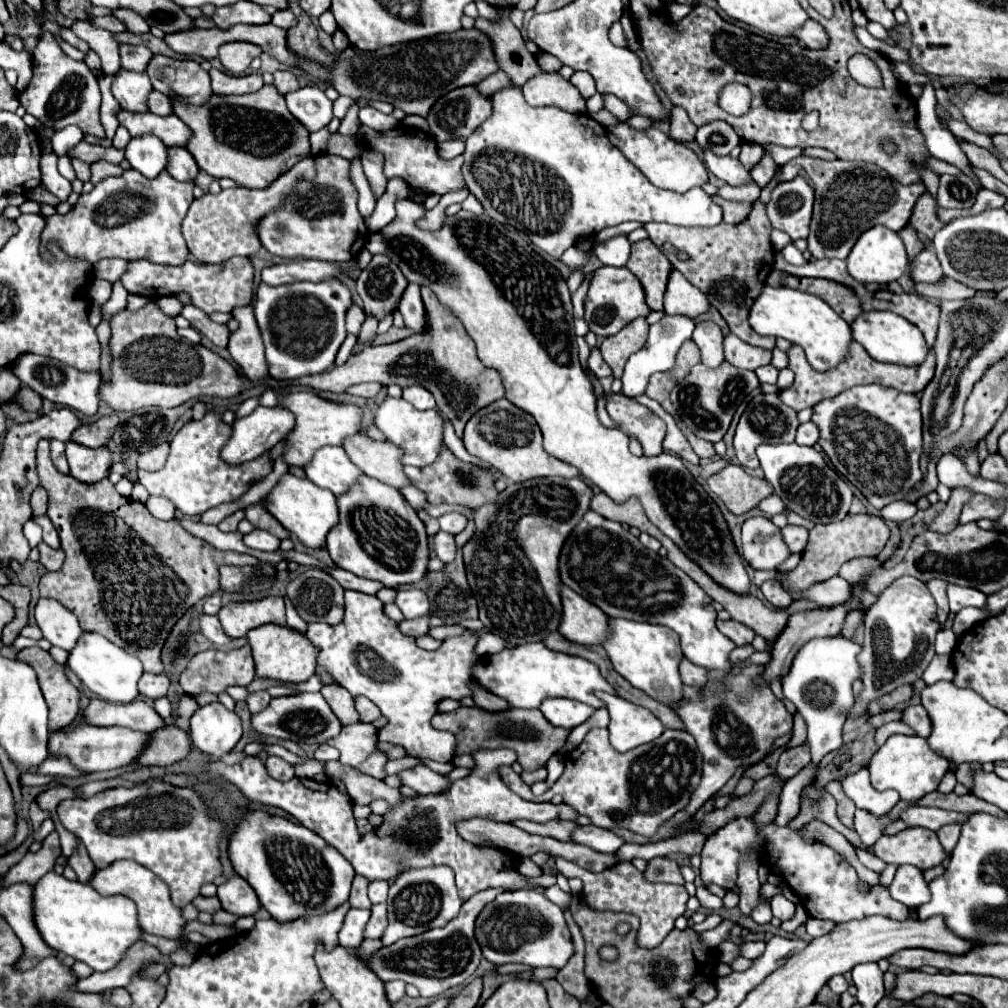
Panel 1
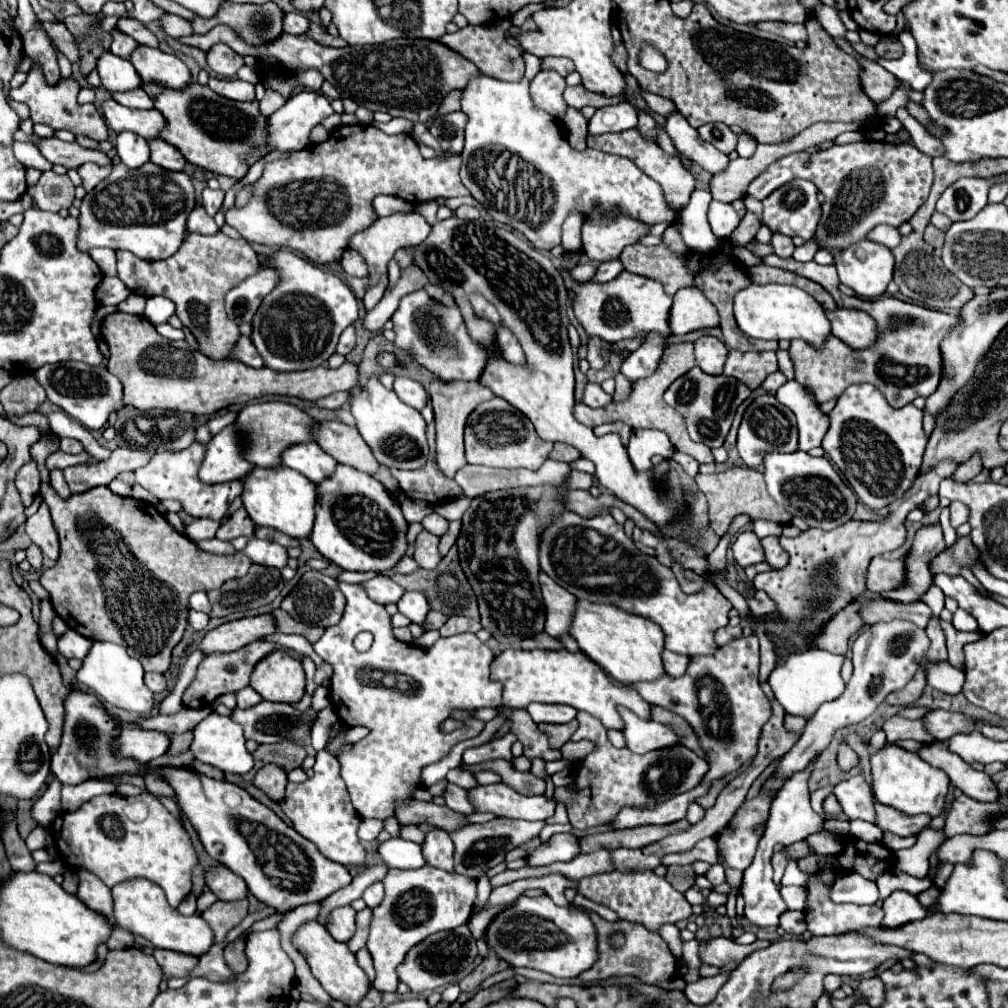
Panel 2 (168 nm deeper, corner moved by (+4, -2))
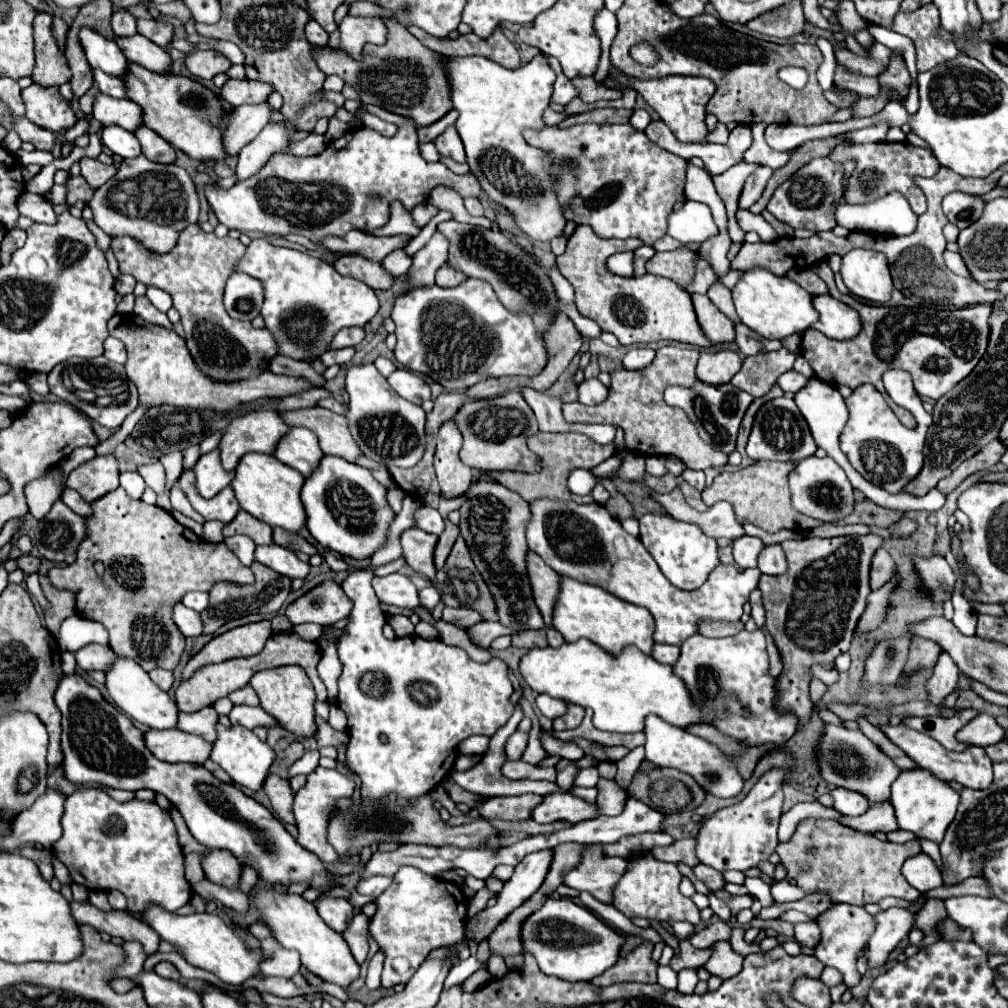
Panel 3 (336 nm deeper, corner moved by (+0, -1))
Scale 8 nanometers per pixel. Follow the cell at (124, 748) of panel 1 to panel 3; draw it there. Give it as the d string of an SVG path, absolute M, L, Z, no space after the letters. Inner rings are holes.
M146 730L144 744L150 752L164 762L188 762L188 764L204 764L210 756L210 742L200 736L186 734L182 730Z

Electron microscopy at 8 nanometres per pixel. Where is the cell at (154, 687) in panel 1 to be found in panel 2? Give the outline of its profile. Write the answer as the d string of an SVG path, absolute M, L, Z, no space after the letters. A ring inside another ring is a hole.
M146 673L144 675L144 681L146 681L148 689L152 689L154 693L160 693L160 691L166 689L166 679L160 673Z

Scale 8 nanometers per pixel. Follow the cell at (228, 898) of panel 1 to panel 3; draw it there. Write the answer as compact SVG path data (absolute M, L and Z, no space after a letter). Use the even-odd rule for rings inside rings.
M214 850L202 860L204 874L210 882L224 886L224 888L238 888L240 886L240 874L242 866L238 860L224 850Z

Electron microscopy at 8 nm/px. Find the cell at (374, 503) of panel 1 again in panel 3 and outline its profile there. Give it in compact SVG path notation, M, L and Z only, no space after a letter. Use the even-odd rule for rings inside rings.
M324 456L318 470L306 478L302 488L302 504L308 514L306 528L328 550L354 560L370 558L386 544L388 528L396 518L388 506L386 492L370 470L344 458Z

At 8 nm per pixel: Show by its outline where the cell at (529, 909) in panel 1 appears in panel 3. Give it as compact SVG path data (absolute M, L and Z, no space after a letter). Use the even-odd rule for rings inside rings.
M548 898L540 910L532 912L532 916L524 920L520 938L524 952L532 952L544 974L568 982L592 980L594 976L600 976L618 960L618 952L624 942L622 936L616 934L616 930L596 918L588 908L574 904L574 900L570 898Z

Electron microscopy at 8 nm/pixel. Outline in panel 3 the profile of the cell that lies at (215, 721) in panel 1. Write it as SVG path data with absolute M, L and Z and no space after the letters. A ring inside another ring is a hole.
M216 724L216 734L218 734L218 738L212 744L210 760L220 764L228 772L232 782L236 782L240 786L246 786L250 790L262 788L262 782L268 776L268 768L270 768L270 764L274 760L274 750L266 742L260 742L258 736L252 730L244 728L244 726Z

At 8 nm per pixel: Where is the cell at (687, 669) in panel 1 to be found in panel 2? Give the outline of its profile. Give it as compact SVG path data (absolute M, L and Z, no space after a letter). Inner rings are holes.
M664 649L662 651L662 663L664 663L664 669L670 677L680 677L688 665L688 657L686 655L680 655L680 653L674 653L674 651L668 651Z

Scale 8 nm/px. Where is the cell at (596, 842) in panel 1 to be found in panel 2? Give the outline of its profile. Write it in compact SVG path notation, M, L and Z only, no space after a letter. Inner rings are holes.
M558 833L552 835L546 843L534 849L526 857L526 865L530 867L546 867L556 861L572 861L576 857L576 837L572 833Z

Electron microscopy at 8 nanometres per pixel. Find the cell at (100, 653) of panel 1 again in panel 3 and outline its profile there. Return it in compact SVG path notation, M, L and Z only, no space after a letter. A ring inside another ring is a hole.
M116 656L114 662L110 664L110 668L106 670L106 690L108 690L110 698L116 702L116 706L122 712L126 712L128 716L132 716L134 720L138 720L140 724L144 724L148 728L158 728L158 730L176 728L176 718L178 718L176 702L170 700L170 696L150 680L146 670L140 668L140 664L136 664L136 660Z

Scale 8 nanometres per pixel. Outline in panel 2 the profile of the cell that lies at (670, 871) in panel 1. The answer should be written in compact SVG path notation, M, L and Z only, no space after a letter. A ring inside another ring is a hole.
M672 865L672 867L668 867L666 879L668 879L668 883L670 883L674 889L678 889L680 893L684 893L684 891L688 891L690 887L694 887L696 873L694 873L692 865Z

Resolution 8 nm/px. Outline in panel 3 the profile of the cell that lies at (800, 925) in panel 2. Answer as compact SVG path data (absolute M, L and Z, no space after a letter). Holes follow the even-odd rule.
M800 922L794 924L794 940L800 942L802 946L816 946L820 940L820 928L816 922Z

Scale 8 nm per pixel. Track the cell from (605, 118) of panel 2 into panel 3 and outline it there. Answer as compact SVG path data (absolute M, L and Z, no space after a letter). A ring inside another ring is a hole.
M634 110L628 122L630 122L636 130L644 130L644 128L648 126L648 122L650 122L650 114L648 114L646 110Z

